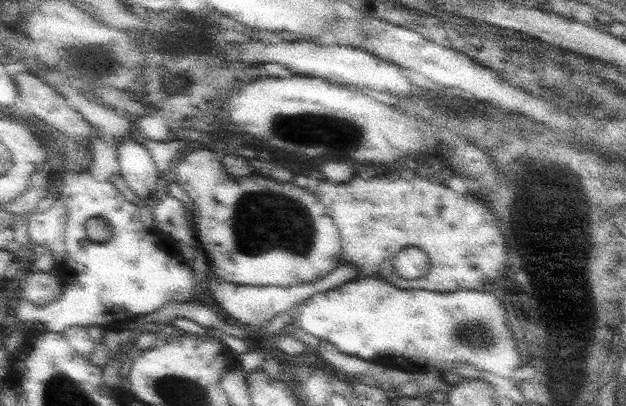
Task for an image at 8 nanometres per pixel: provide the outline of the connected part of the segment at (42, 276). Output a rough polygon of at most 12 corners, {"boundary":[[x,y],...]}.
{"boundary":[[57,269],[35,271],[21,289],[31,305],[47,305],[61,297]]}

